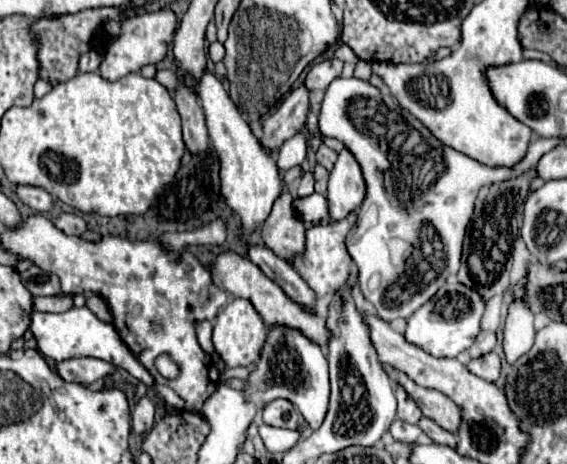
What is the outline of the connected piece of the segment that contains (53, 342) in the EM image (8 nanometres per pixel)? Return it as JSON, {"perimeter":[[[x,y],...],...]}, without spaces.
{"perimeter":[[[73,307],[65,313],[37,313],[35,311],[31,315],[31,331],[37,339],[39,353],[47,359],[65,361],[71,357],[97,357],[97,359],[103,359],[117,367],[127,369],[133,377],[143,381],[147,387],[151,387],[151,383],[153,383],[151,373],[137,361],[137,357],[133,357],[133,353],[129,353],[129,349],[117,335],[115,327],[99,321],[87,307],[83,307],[83,309]]]}

